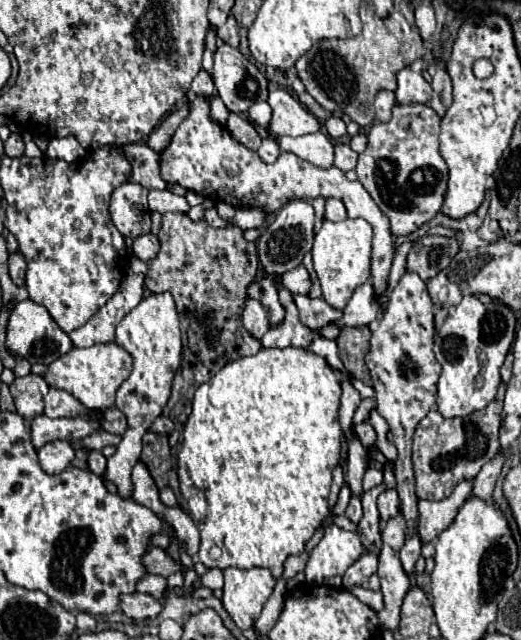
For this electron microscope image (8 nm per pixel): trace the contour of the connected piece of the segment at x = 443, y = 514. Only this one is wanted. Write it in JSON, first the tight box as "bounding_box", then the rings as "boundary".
{"bounding_box":[419,479,473,543],"boundary":[[[465,479],[457,483],[453,493],[443,501],[419,501],[419,515],[421,515],[419,535],[423,543],[433,541],[435,535],[439,535],[439,531],[443,531],[443,527],[447,527],[451,519],[455,519],[455,511],[465,503],[471,491],[473,491],[473,481]]]}

